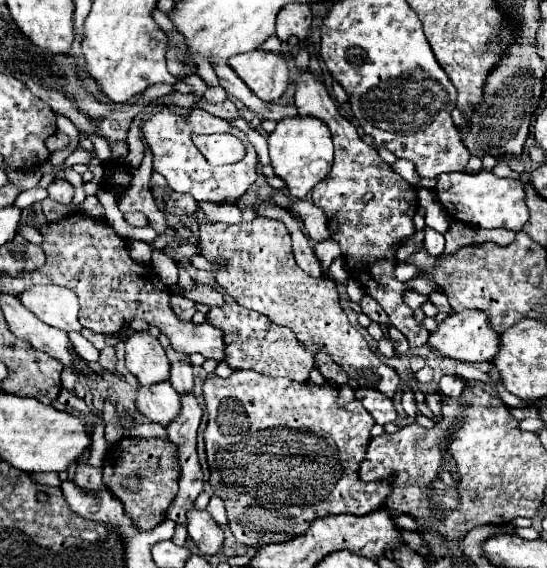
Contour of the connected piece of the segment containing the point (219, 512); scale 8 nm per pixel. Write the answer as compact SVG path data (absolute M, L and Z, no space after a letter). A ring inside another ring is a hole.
M215 495L211 497L209 505L207 505L207 511L213 515L213 519L219 523L219 525L225 525L227 523L227 517L225 517L225 505L221 499L217 499Z

